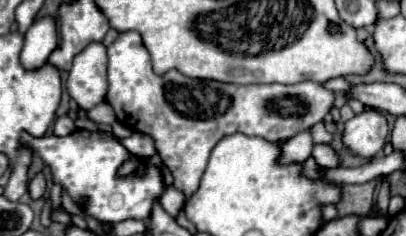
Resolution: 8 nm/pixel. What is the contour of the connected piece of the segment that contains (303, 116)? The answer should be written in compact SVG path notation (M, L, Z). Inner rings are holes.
M138 31L120 33L108 47L108 83L106 101L112 105L116 119L154 139L156 153L172 175L172 185L186 197L198 189L208 155L222 137L240 131L282 143L320 123L334 107L336 97L334 91L316 81L296 85L232 85L190 79L176 69L156 75Z

